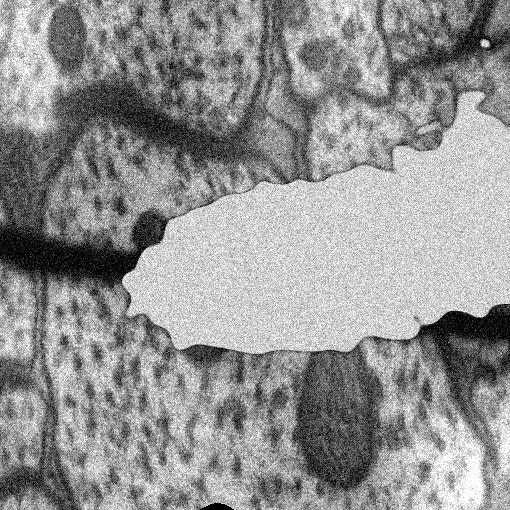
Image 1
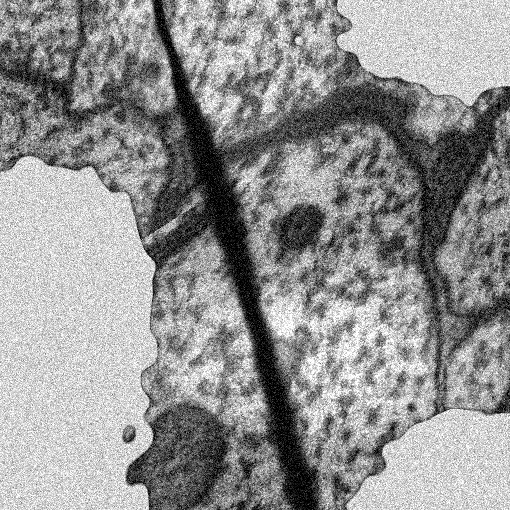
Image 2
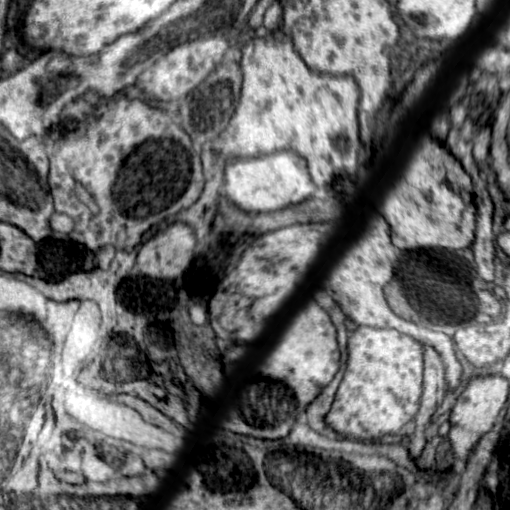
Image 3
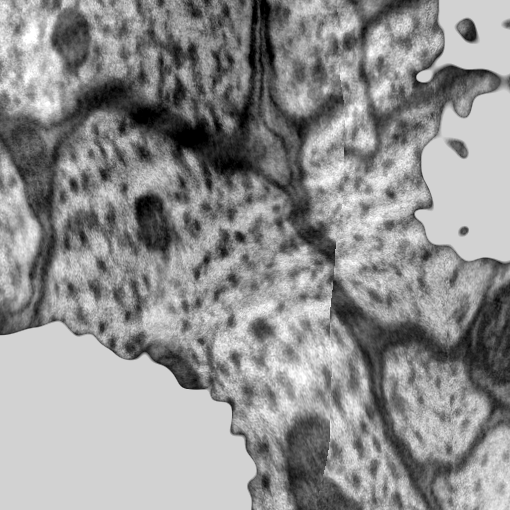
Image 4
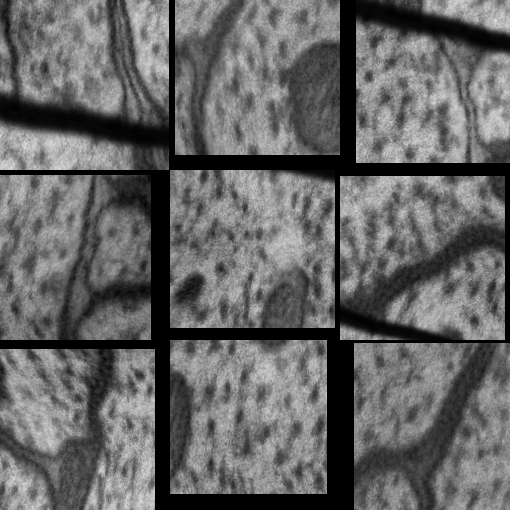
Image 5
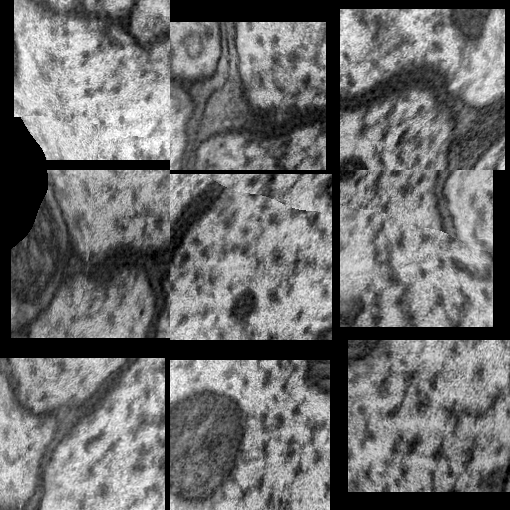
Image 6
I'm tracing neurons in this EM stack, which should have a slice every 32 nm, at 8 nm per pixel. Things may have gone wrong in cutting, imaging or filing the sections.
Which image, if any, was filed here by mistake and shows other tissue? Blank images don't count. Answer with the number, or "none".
3

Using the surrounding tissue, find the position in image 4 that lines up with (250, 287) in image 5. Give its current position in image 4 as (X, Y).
(204, 351)

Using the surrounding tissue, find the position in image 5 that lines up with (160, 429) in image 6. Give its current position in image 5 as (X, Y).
(282, 86)

